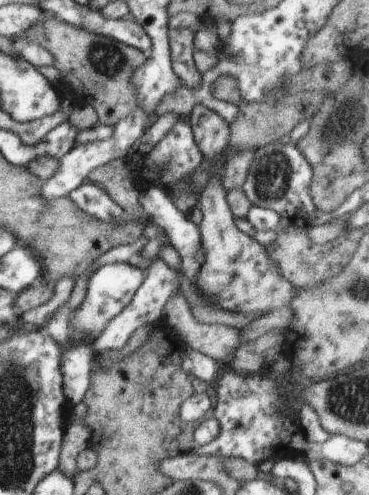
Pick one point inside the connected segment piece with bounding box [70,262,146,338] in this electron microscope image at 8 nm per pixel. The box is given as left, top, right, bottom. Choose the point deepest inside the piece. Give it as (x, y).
(112, 287)

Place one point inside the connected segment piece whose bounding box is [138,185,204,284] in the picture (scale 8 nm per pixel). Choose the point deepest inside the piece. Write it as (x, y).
(183, 234)

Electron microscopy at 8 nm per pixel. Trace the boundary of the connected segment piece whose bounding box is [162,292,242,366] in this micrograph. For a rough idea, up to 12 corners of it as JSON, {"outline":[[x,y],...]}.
{"outline":[[180,292],[162,316],[186,347],[226,366],[238,329],[197,322]]}

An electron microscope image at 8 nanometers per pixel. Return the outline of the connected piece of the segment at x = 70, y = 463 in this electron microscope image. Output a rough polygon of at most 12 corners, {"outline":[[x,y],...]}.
{"outline":[[80,422],[65,429],[58,464],[74,478],[76,460],[90,446],[90,430]]}

